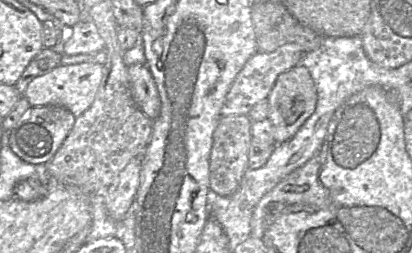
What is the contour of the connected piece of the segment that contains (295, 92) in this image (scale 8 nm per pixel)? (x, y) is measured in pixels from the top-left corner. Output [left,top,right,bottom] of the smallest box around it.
[267,64,317,144]

